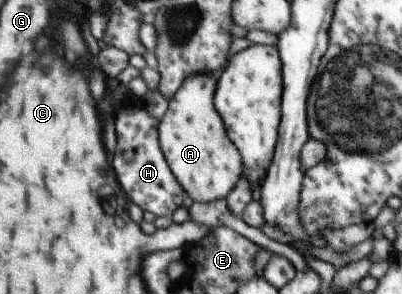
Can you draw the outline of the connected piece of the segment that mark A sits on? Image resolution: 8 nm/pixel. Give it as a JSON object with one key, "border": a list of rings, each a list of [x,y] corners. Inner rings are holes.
{"border":[[[208,72],[191,75],[169,100],[169,110],[159,123],[161,146],[171,170],[194,201],[227,199],[244,176],[243,155],[228,137],[215,104],[218,89],[218,75]]]}

